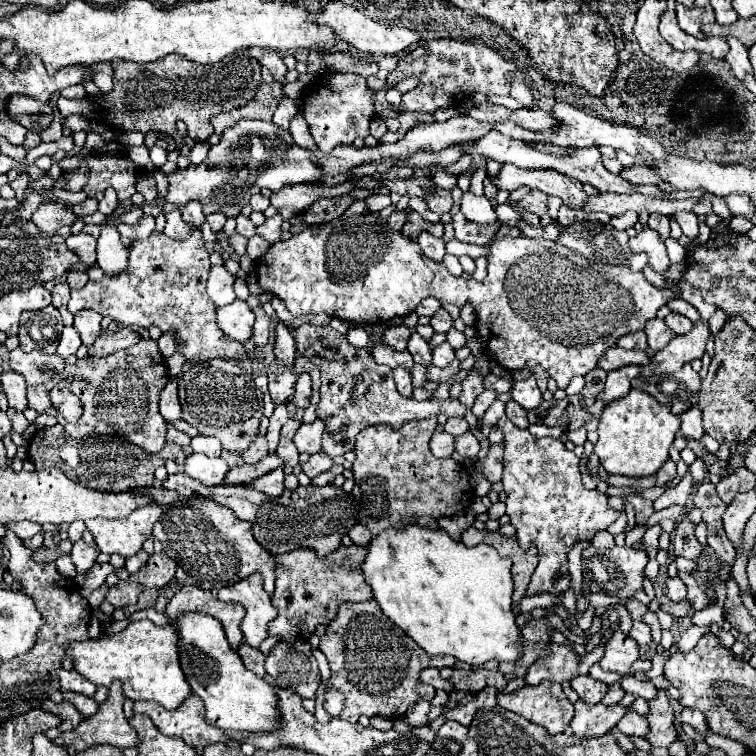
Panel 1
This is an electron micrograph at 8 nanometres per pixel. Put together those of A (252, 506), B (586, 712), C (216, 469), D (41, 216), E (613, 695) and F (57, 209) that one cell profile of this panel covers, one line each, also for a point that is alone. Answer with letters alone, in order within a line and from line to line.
A
B
C
D F
E

